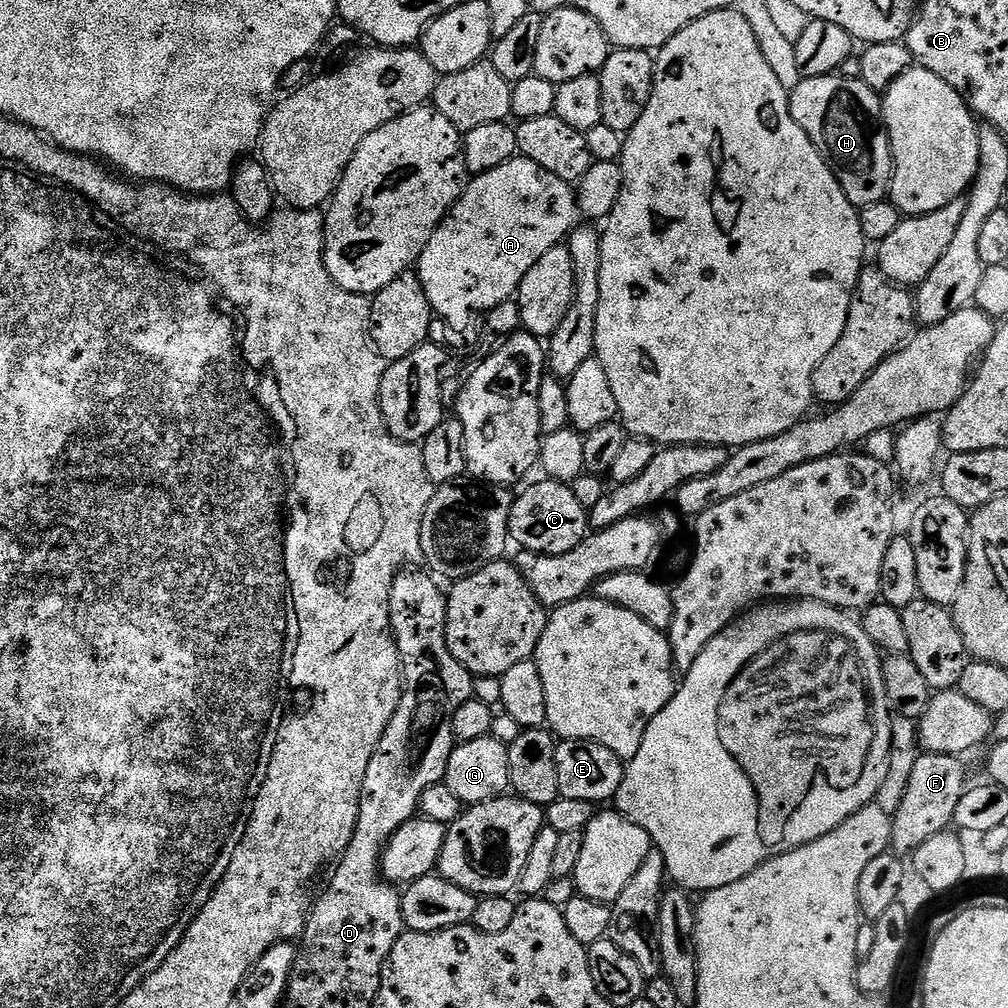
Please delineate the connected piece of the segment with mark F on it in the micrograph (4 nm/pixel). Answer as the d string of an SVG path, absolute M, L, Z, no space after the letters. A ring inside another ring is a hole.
M924 752L914 762L914 771L910 774L910 782L906 782L906 794L902 794L902 804L891 816L892 843L891 847L897 853L911 854L916 851L926 838L934 838L934 834L949 831L953 827L954 810L958 810L958 802L962 798L966 781L964 781L964 763L959 756L947 756L937 752Z

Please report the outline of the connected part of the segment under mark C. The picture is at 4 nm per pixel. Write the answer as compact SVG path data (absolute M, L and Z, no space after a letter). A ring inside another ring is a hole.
M540 478L521 496L512 501L508 534L526 552L538 552L542 556L557 556L574 550L590 532L590 512L572 493L571 487L557 480Z

